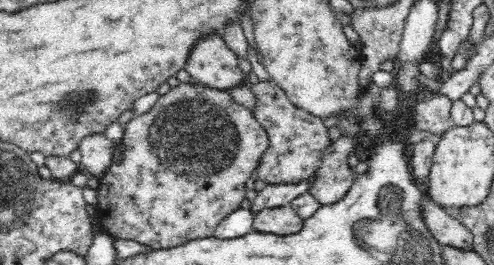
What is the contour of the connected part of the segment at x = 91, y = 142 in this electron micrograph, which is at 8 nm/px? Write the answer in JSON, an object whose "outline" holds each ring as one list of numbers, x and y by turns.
{"outline":[[98,133,84,137,84,140,79,143,79,150,82,154,82,167,98,179,113,163,114,144,104,134]]}

